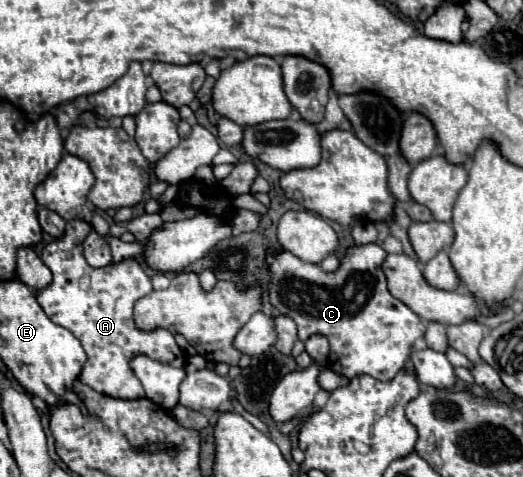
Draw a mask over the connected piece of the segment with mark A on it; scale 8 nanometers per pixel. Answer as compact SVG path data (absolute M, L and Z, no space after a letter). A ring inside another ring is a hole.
M70 220L66 224L66 234L44 246L42 262L52 270L52 282L36 292L36 300L54 324L70 330L80 340L88 356L80 372L80 380L84 384L112 398L142 398L144 388L128 368L132 354L146 354L156 360L168 360L180 368L186 364L186 356L178 348L170 330L158 328L154 332L142 332L134 324L134 304L152 292L150 278L138 262L124 260L104 268L90 268L86 264L82 254L82 240L90 230L90 224Z

